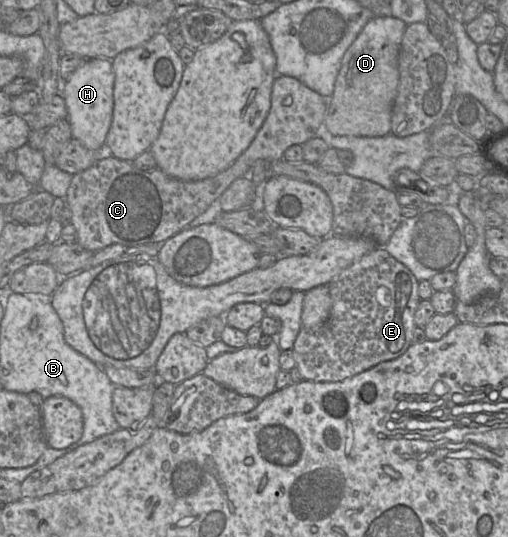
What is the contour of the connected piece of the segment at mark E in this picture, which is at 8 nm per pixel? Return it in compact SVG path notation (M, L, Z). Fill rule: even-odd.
M376 247L362 256L327 285L332 298L328 319L317 330L301 328L291 349L295 367L300 371L304 381L342 381L383 361L399 357L412 344L416 327L414 315L420 301L419 281L403 263L391 256L383 247Z

